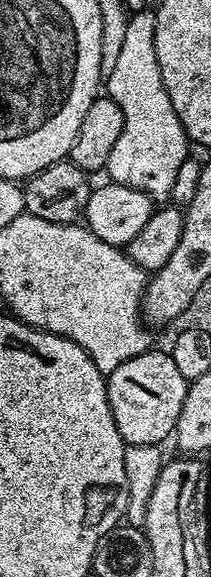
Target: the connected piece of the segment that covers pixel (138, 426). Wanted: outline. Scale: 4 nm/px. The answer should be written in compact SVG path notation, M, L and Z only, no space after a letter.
M152 348L125 360L112 374L106 375L106 380L109 408L113 412L117 432L121 432L126 445L157 446L174 435L181 408L185 404L189 379L181 376L166 349Z

